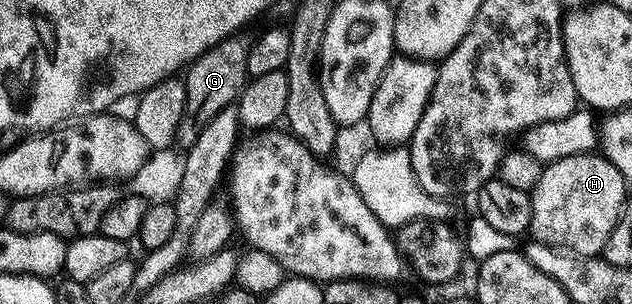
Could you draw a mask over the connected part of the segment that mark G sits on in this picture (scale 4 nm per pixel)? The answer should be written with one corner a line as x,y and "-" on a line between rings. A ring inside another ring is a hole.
239,37
222,39
216,47
210,47
204,55
200,55
194,63
186,68
185,113
175,138
183,145
189,145
198,137
200,129
212,119
218,111
232,106
239,98
249,76
247,74
248,44
242,43

